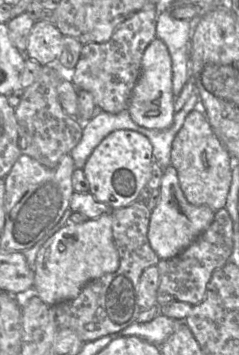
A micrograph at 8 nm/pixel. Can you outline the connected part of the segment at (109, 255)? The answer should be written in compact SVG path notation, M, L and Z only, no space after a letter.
M111 213L77 224L69 219L39 250L32 291L49 306L57 305L75 299L90 281L114 273L118 267L119 255L112 233Z

